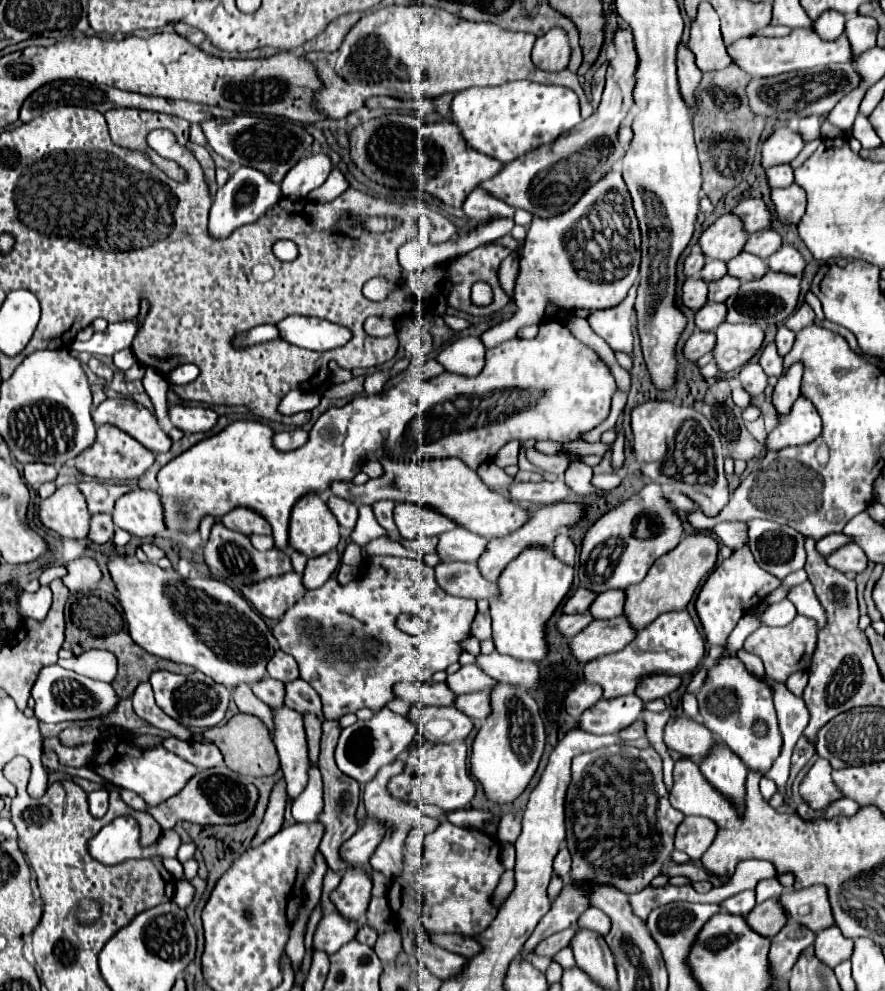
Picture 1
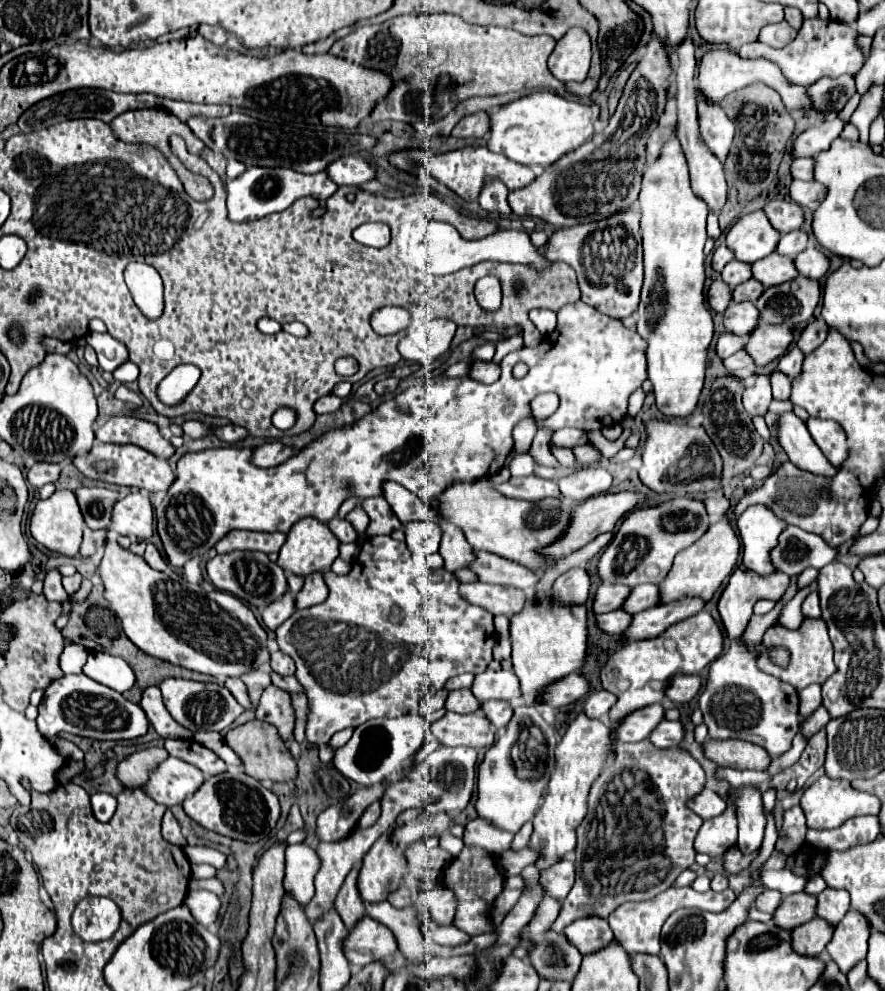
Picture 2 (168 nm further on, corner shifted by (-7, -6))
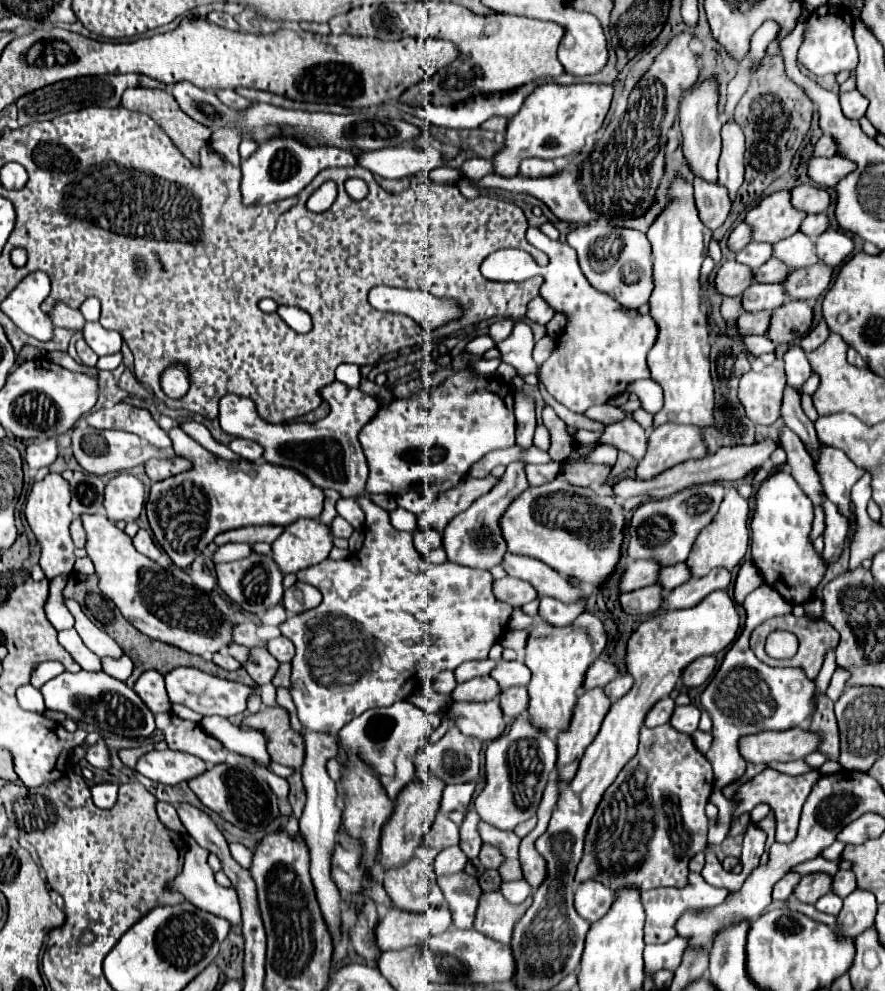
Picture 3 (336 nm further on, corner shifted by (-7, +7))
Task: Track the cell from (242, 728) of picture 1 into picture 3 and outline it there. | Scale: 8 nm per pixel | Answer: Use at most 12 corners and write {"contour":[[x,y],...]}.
{"contour":[[281,706],[243,720],[267,736],[273,762],[299,770],[303,736]]}

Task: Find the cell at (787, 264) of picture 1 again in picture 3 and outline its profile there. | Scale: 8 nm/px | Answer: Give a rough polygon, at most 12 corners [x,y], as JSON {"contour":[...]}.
{"contour":[[827,230],[815,240],[821,260],[841,266],[855,250],[845,232]]}

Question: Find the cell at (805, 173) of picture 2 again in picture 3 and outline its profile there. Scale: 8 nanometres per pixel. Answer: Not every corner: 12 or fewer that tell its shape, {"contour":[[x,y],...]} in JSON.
{"contour":[[823,134],[815,146],[815,156],[835,156],[837,142]]}

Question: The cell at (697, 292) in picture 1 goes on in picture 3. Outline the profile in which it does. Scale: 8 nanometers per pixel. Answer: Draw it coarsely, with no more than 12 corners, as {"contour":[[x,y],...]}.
{"contour":[[727,260],[717,276],[717,290],[741,296],[753,284],[753,270]]}

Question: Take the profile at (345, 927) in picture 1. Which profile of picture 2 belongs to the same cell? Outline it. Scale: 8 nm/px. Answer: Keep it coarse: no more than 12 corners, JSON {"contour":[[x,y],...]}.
{"contour":[[365,915],[347,931],[343,951],[351,965],[393,955],[397,941]]}

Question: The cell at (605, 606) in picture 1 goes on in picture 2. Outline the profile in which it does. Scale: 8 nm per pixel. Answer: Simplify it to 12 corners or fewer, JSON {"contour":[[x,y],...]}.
{"contour":[[639,585],[621,609],[633,613],[659,603],[657,585]]}

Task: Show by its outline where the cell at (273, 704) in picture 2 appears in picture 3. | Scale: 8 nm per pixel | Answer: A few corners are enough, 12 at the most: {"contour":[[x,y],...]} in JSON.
{"contour":[[263,646],[249,648],[243,664],[259,684],[271,682],[279,662]]}

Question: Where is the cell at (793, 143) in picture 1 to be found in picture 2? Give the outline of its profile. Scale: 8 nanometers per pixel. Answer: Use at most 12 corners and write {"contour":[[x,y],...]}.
{"contour":[[833,119],[803,131],[791,157],[815,157],[839,137],[843,121]]}

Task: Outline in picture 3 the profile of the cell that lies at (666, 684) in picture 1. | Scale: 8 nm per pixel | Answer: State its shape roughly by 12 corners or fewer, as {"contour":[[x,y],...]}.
{"contour":[[701,656],[683,670],[683,684],[701,686],[717,666],[717,656]]}

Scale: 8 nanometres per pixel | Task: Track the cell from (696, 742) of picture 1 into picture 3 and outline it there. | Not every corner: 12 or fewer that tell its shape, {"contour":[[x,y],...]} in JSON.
{"contour":[[797,726],[739,742],[747,762],[803,760],[821,736]]}

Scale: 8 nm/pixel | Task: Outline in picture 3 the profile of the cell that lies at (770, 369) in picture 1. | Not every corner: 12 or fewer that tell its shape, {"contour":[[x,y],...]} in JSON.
{"contour":[[785,388],[783,414],[791,428],[809,448],[819,452],[821,442],[813,422],[801,408],[799,394]]}

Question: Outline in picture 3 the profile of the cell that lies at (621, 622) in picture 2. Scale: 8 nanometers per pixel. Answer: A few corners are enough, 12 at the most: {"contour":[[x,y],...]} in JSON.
{"contour":[[663,586],[625,592],[629,614],[653,614],[663,606]]}

